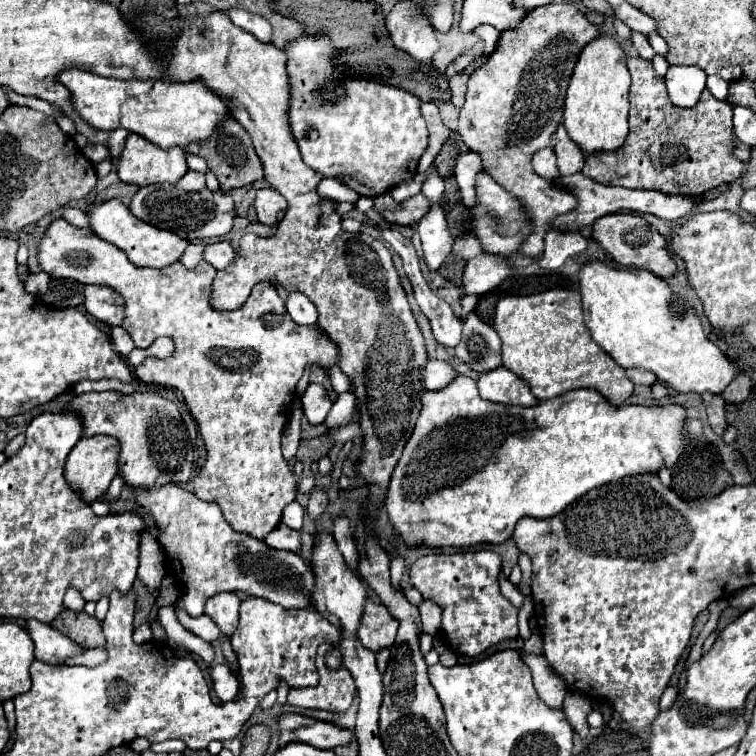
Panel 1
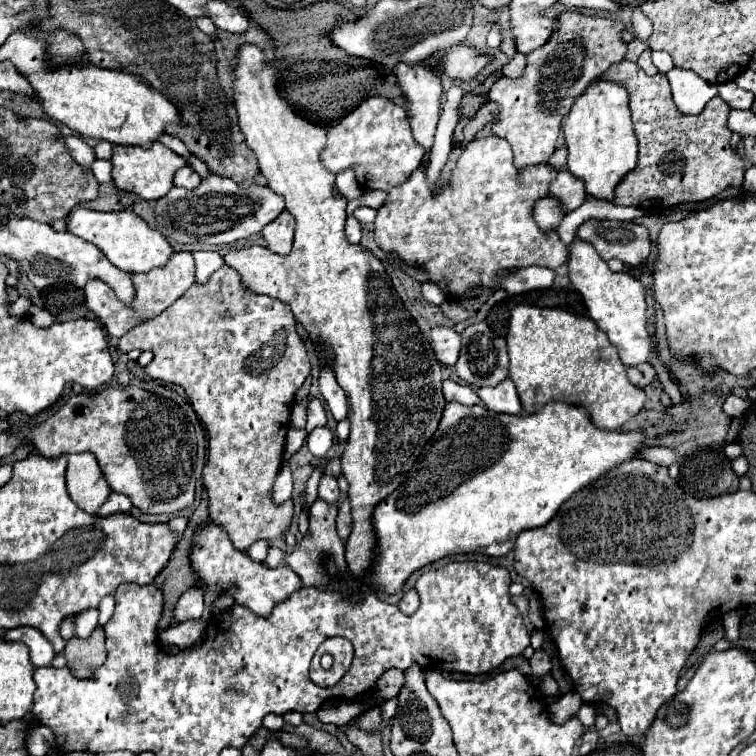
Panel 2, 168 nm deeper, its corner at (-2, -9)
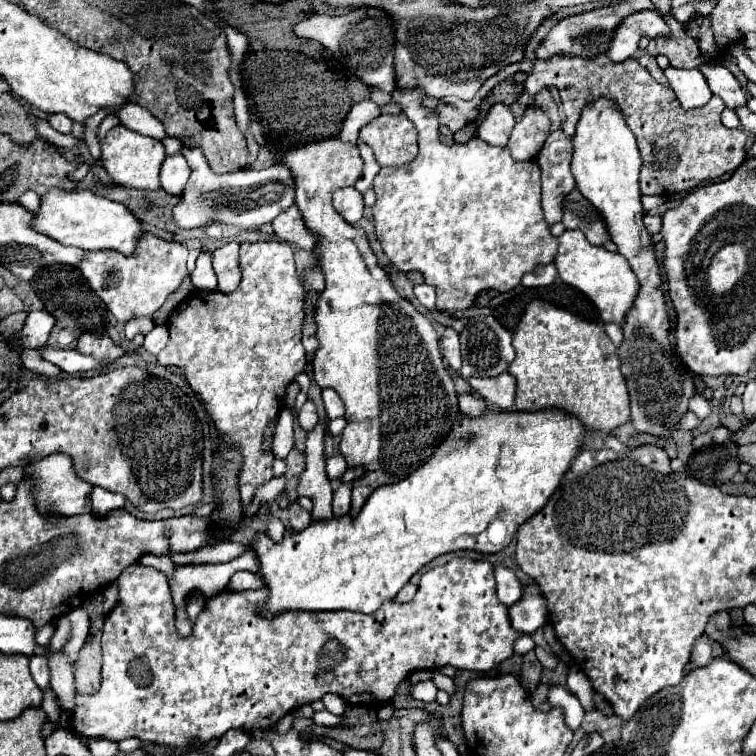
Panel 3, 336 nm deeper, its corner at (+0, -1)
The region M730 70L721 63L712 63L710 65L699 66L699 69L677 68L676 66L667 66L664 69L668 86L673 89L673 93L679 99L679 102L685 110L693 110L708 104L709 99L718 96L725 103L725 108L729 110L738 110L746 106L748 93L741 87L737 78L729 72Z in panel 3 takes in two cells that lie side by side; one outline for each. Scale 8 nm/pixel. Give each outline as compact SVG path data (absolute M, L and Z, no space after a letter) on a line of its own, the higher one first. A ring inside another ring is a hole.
M712 63L699 66L698 70L705 75L713 95L725 103L725 108L737 111L740 107L746 106L749 95L726 66Z
M670 65L665 67L664 73L668 86L673 89L673 93L685 110L705 106L714 96L707 85L705 75L697 68L677 68Z

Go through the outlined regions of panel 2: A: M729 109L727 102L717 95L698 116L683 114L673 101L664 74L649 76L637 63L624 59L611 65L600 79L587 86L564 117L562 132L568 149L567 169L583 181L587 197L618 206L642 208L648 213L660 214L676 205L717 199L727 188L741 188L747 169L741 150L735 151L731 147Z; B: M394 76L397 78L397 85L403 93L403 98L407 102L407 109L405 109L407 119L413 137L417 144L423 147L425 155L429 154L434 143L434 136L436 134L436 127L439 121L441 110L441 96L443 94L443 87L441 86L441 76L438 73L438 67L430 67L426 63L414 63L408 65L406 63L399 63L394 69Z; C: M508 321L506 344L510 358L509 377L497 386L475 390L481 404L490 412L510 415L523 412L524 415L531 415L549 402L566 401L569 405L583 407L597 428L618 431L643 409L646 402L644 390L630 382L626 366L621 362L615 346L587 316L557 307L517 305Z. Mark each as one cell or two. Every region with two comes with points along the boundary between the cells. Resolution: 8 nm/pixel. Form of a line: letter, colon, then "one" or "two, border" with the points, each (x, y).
A: two, border (600, 79), (619, 83), (626, 90), (637, 141), (637, 163), (614, 188), (614, 202)
B: one
C: two, border (509, 377), (515, 386), (523, 411)

